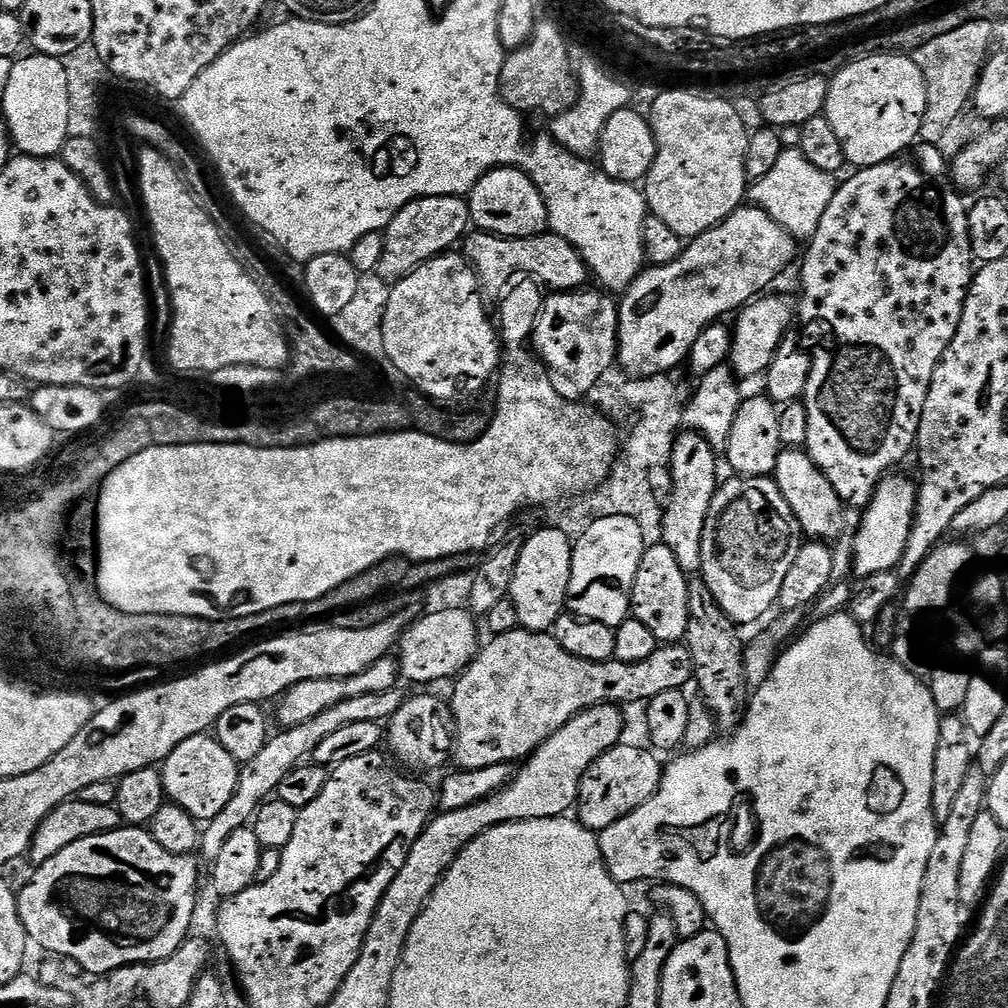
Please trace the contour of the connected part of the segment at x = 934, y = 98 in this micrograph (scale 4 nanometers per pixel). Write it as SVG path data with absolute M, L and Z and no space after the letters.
M990 20L966 22L950 34L926 42L917 52L911 53L912 61L922 70L926 82L926 114L922 118L919 139L925 144L940 144L948 136L948 131L960 120L964 107L973 103L976 82L984 71L985 64L993 51L992 39L996 36L997 25Z

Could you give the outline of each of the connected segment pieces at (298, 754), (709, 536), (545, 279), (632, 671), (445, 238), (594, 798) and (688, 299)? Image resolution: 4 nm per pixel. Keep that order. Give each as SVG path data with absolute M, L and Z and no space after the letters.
M395 687L382 693L368 693L360 697L343 700L340 703L322 711L312 719L294 727L282 730L269 739L266 747L252 759L248 764L241 767L239 786L236 787L236 794L232 796L227 807L215 816L201 833L200 854L206 858L207 863L212 863L218 858L219 851L225 846L230 835L240 828L247 827L255 817L257 809L269 799L278 789L286 774L299 767L299 764L308 757L311 757L319 743L325 738L330 738L335 731L350 726L355 722L387 722L391 720L394 713L404 705L405 693Z
M733 475L719 485L710 502L708 521L704 527L704 566L702 577L710 588L718 606L733 620L737 626L752 624L755 620L763 621L769 615L772 604L780 599L782 582L790 574L790 566L798 558L800 549L806 543L806 533L801 528L790 502L782 494L772 476L738 476Z
M476 230L463 241L462 255L472 264L477 278L480 279L481 289L485 293L507 293L509 291L508 283L515 276L528 276L524 278L531 278L541 285L544 283L552 292L575 292L583 289L587 285L584 283L590 280L588 264L580 256L578 250L574 246L570 246L570 242L566 242L566 238L551 234L509 238L495 236L492 232Z
M521 627L510 633L493 635L490 640L460 673L455 681L456 689L450 695L452 717L456 720L454 760L464 770L523 761L554 733L562 730L566 722L588 708L599 704L643 705L658 698L658 694L666 694L666 690L687 689L687 684L691 685L694 680L691 650L684 642L660 644L646 662L631 664L615 658L606 662L586 662L586 658L574 658L574 654L562 650L555 636L548 632L526 632Z
M421 196L419 200L407 204L389 222L384 232L384 249L378 275L389 282L405 280L427 260L455 249L465 239L469 228L467 199L458 196Z
M621 742L598 757L580 780L578 820L591 832L599 834L614 826L623 816L641 808L660 788L661 757L647 747L635 748L628 743Z
M741 206L718 226L695 237L670 264L645 267L628 287L619 301L620 339L618 341L618 364L629 377L671 373L685 363L695 340L708 325L717 323L727 312L735 313L749 302L757 299L788 267L796 256L798 241L790 235L770 214L755 206Z

